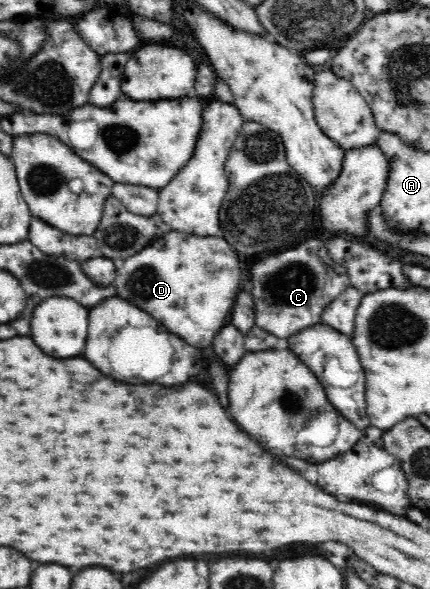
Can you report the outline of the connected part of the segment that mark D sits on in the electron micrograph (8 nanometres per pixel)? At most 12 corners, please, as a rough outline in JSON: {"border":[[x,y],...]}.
{"border":[[171,230],[118,264],[117,296],[209,346],[241,290],[223,238]]}

